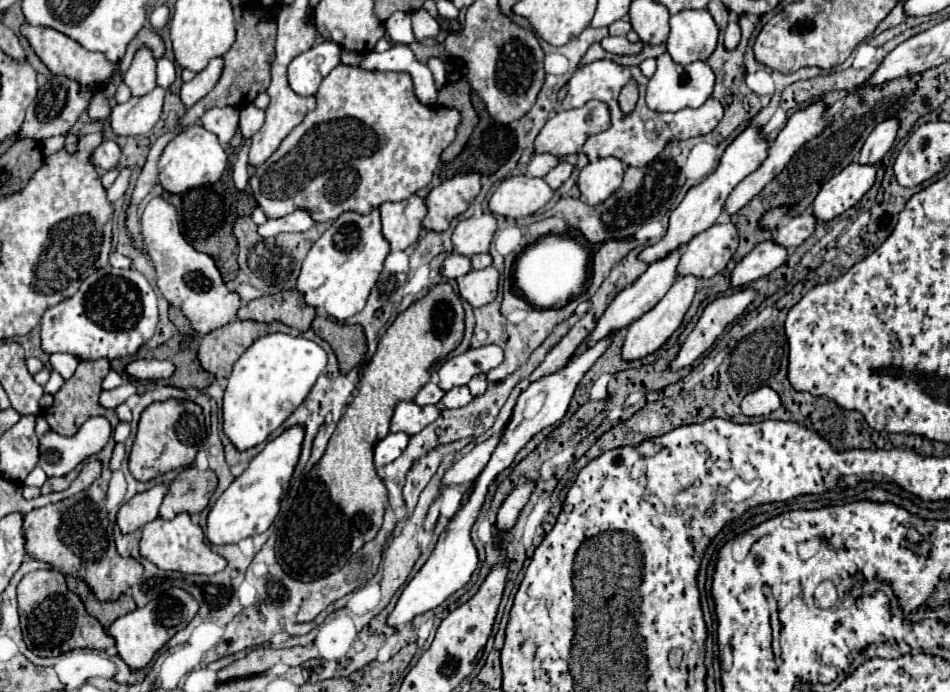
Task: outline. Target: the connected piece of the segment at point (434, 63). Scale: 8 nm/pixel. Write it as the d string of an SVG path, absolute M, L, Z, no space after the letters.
M433 57L433 59L429 59L429 69L431 69L431 73L433 73L435 87L437 87L437 89L443 87L443 85L447 83L447 77L445 77L445 63L443 63L441 59Z

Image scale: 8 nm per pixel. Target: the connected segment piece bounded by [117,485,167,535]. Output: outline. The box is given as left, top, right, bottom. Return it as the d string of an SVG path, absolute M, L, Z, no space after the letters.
M155 485L155 487L151 487L149 491L137 493L135 497L131 497L131 499L117 511L117 527L119 527L119 531L121 531L123 535L127 535L127 533L133 533L133 531L145 527L151 519L157 519L157 517L159 517L159 505L161 505L165 493L167 493L167 485Z

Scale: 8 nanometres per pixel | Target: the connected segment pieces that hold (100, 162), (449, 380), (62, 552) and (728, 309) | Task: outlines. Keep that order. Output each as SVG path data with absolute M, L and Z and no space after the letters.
M103 141L103 143L95 149L91 161L93 161L93 165L109 171L109 169L115 169L115 167L117 167L119 157L121 157L119 145L117 145L115 141Z
M485 345L479 349L467 349L463 355L447 359L439 369L439 387L449 391L457 385L467 385L471 377L487 373L503 361L503 349L497 345Z
M111 439L105 445L105 449L97 453L97 459L103 465L103 473L87 491L69 497L61 503L35 509L23 517L23 537L25 537L27 555L31 559L49 563L53 569L61 571L63 575L75 575L77 579L83 579L99 601L119 599L141 579L143 573L139 561L117 555L115 541L113 541L113 527L107 521L105 487L109 485L109 477L111 477L109 459L113 453L113 445L115 441Z
M745 287L741 291L735 291L731 295L721 295L715 301L711 301L703 309L695 329L687 335L685 343L681 345L677 357L671 361L669 369L681 371L689 367L697 357L701 357L715 343L715 339L725 331L725 327L733 323L755 301L755 297L757 291Z

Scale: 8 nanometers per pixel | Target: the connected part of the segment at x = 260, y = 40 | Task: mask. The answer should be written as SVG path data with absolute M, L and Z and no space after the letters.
M241 5L235 9L235 23L237 23L237 41L231 45L231 49L223 55L225 67L223 75L213 87L211 93L207 93L201 101L197 101L193 107L187 109L187 113L179 119L179 127L189 127L199 123L201 115L211 107L235 107L243 109L245 105L253 103L259 93L263 93L269 87L271 81L271 63L275 59L275 19L259 21L253 13L251 5Z

